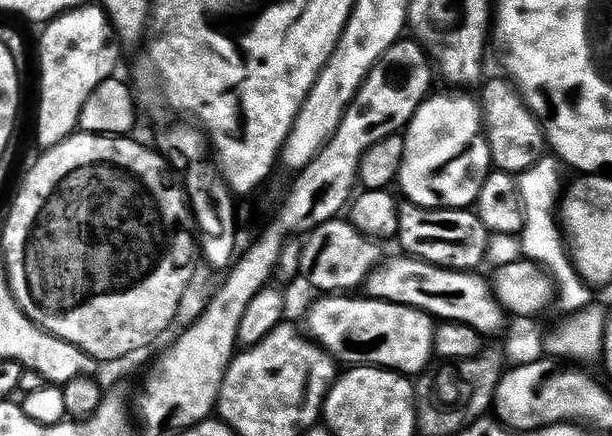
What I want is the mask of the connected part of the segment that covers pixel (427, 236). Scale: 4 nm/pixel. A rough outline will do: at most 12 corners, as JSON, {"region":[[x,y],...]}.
{"region":[[404,201],[397,242],[412,258],[474,271],[489,231],[478,213]]}

